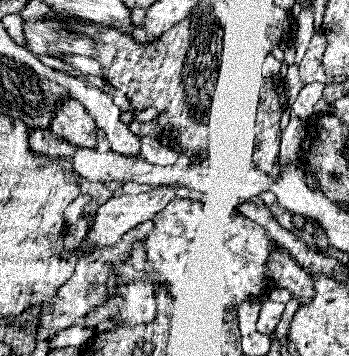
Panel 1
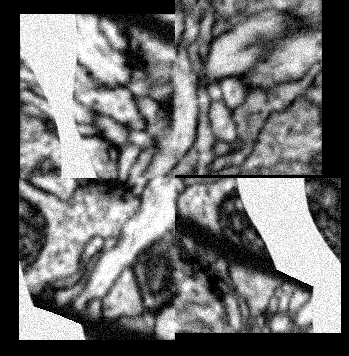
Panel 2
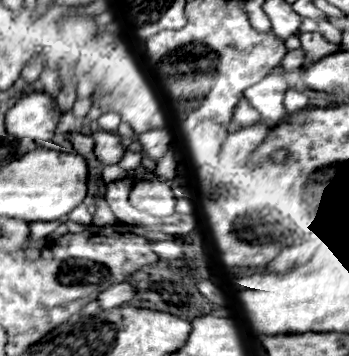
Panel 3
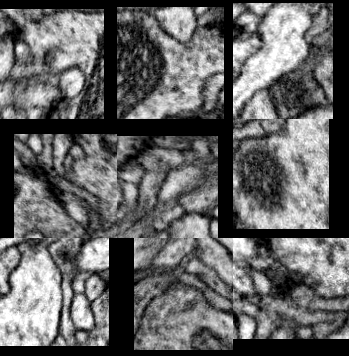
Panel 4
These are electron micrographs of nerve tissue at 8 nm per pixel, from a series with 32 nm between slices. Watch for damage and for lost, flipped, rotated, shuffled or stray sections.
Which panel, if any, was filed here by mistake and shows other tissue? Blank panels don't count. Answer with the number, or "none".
3

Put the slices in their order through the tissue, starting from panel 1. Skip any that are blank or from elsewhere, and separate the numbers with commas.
1, 2, 4

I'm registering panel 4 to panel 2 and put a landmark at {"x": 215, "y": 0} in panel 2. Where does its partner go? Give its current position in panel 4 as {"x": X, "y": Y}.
{"x": 110, "y": 231}

